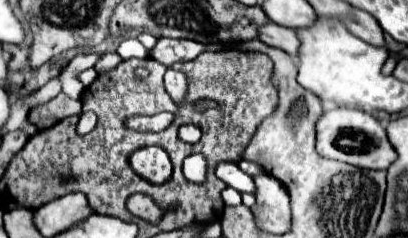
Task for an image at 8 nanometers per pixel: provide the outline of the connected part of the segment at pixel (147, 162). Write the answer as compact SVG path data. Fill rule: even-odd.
M148 146L131 155L131 167L151 183L163 183L172 174L172 164L164 149Z

